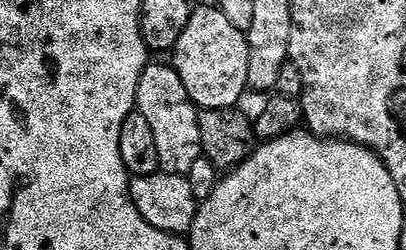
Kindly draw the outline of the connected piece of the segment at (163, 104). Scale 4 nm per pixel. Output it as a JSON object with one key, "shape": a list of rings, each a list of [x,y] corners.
{"shape":[[[157,60],[157,63],[146,65],[137,89],[135,109],[147,119],[155,135],[155,145],[159,151],[160,173],[184,174],[191,172],[195,160],[203,157],[201,137],[199,136],[199,107],[187,96],[183,80],[172,65]]]}

